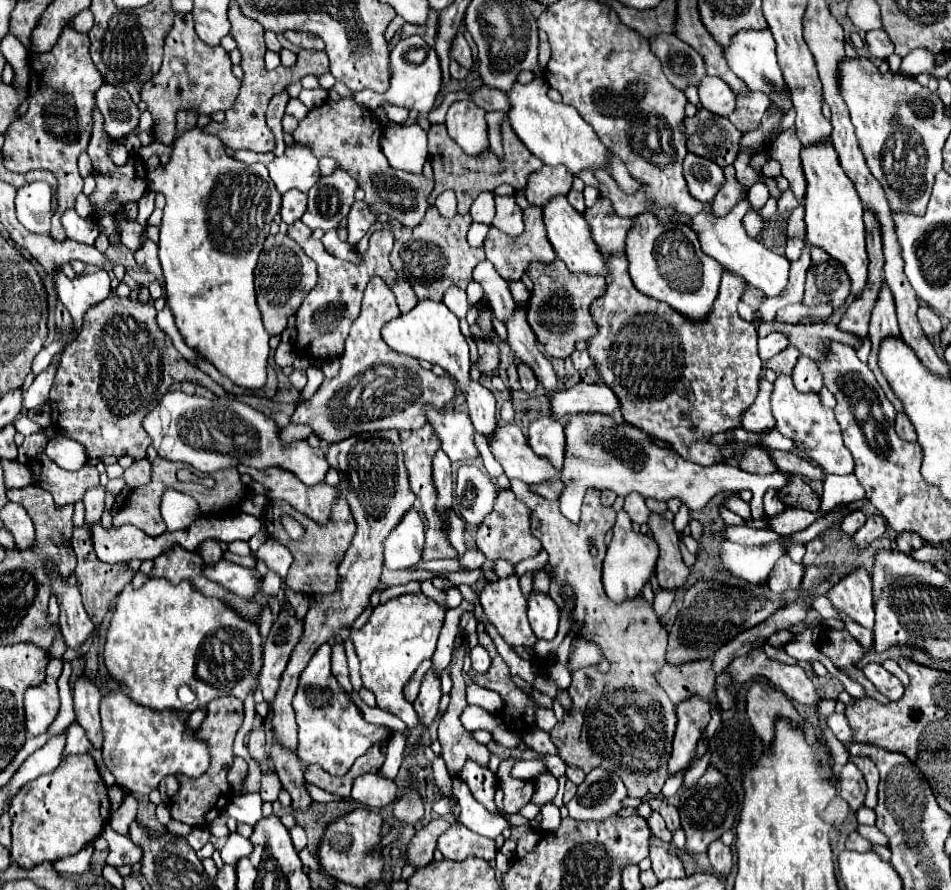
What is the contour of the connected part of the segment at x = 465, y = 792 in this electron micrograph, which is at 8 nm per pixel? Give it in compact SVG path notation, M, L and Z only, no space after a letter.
M454 779L453 788L455 796L459 797L459 807L461 807L455 819L457 823L465 825L467 829L483 837L491 837L491 839L495 839L505 827L509 827L509 823L501 815L491 813L481 803L477 803L464 782Z

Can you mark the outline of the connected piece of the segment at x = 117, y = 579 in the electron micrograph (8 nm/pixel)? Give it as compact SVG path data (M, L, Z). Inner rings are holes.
M75 527L73 535L71 535L71 547L77 555L77 569L75 569L75 577L79 583L79 591L83 597L83 607L89 615L89 619L99 625L107 613L107 605L117 597L117 593L123 591L123 587L135 577L135 571L127 565L127 563L103 563L99 561L99 557L95 555L93 549L93 537L91 537L91 529L89 527Z

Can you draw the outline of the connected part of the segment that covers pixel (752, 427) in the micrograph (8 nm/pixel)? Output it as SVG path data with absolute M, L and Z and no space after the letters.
M767 379L759 381L759 393L757 399L753 401L753 405L743 411L741 415L741 425L749 431L763 431L767 427L775 427L775 419L771 415L771 405L769 405L769 397L771 397L771 387L773 383L769 383Z

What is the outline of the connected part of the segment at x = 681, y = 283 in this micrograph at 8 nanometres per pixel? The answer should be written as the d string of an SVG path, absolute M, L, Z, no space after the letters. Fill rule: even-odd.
M641 213L633 219L633 227L629 229L625 243L631 281L643 295L667 303L689 319L707 317L707 311L711 311L719 291L721 263L701 251L699 239L687 225L675 221L663 223L651 213Z

